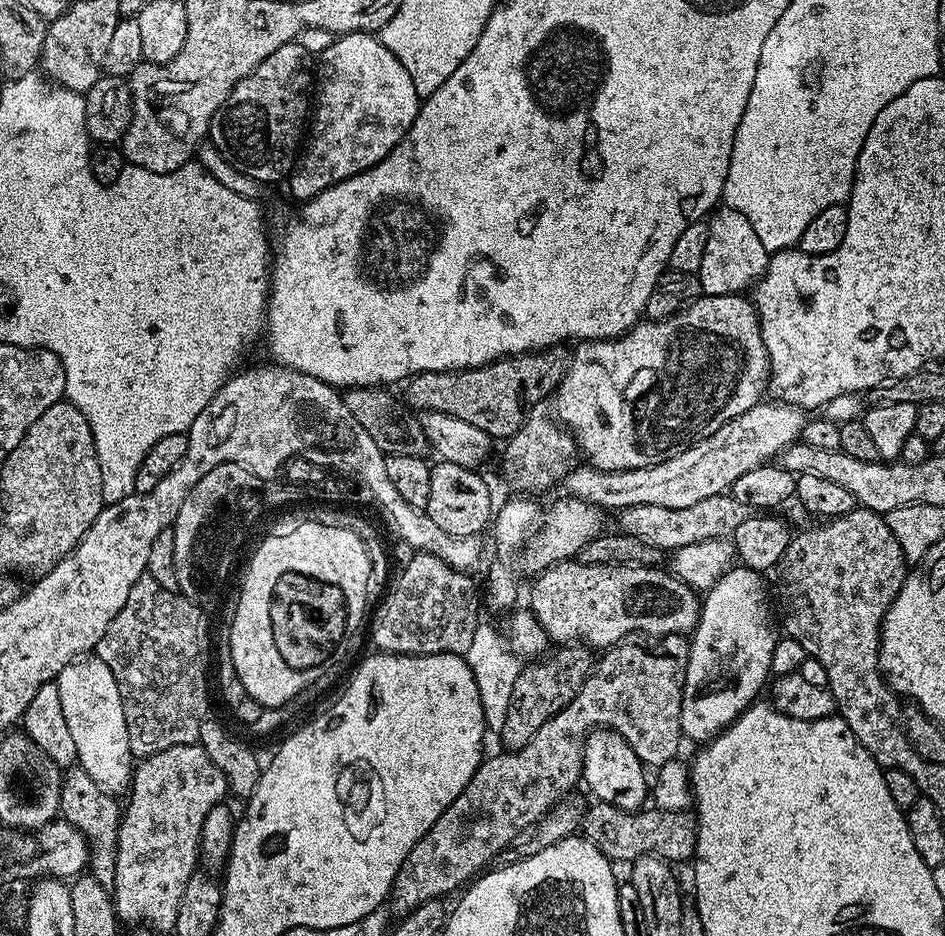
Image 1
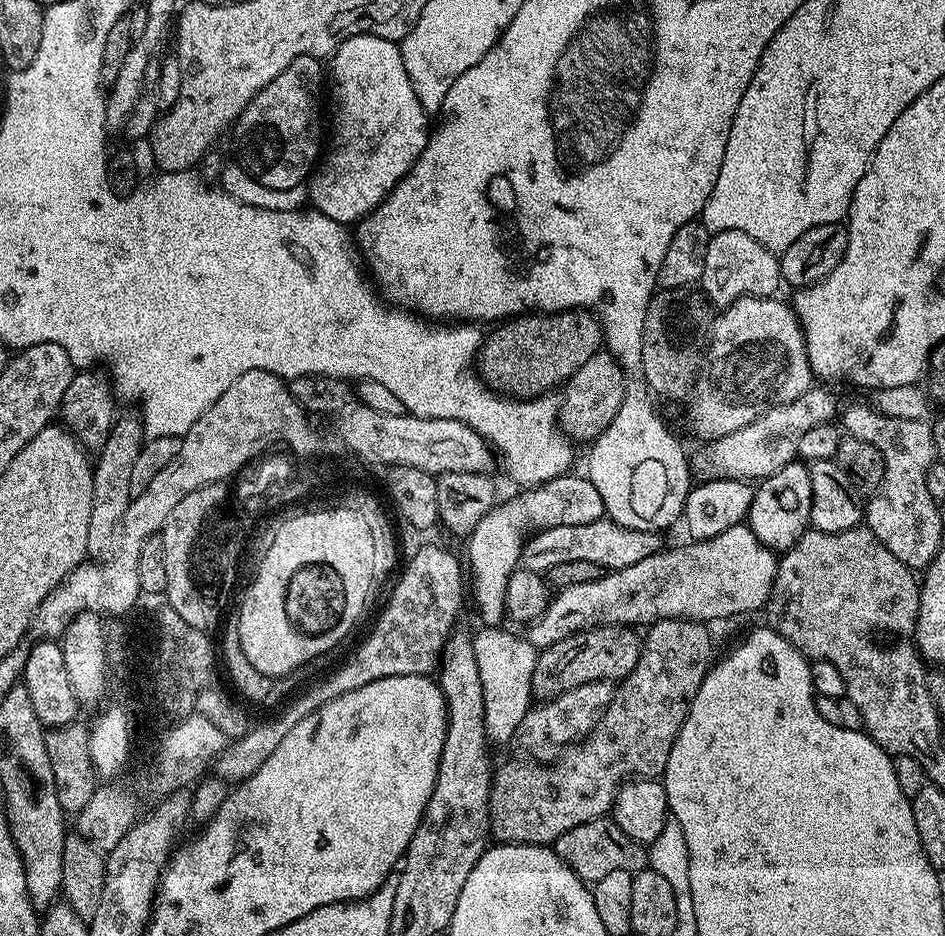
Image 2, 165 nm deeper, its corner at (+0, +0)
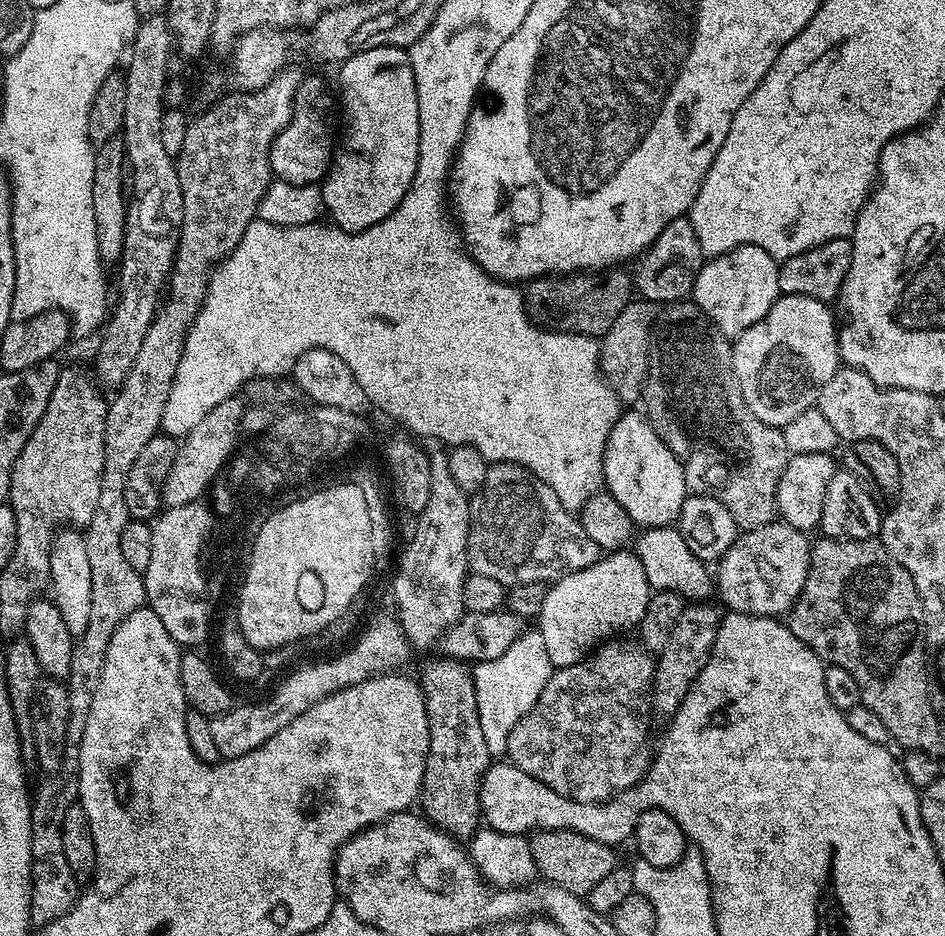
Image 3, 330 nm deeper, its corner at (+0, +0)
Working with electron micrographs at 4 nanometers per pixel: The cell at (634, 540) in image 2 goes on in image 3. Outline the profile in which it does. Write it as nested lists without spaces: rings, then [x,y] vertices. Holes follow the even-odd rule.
[[[496,462],[489,467],[486,482],[477,492],[471,493],[468,501],[468,567],[472,572],[486,574],[494,582],[505,586],[522,582],[553,582],[574,571],[586,569],[602,556],[602,549],[586,534],[575,515],[564,509],[561,493],[546,486],[535,474],[521,464]]]

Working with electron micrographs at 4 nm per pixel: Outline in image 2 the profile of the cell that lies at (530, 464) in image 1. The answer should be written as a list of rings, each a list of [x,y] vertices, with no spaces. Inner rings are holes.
[[[606,350],[596,352],[594,358],[587,360],[583,366],[578,366],[576,373],[563,385],[564,397],[561,395],[558,400],[559,423],[573,441],[593,442],[610,426],[623,404],[623,380],[619,362]]]

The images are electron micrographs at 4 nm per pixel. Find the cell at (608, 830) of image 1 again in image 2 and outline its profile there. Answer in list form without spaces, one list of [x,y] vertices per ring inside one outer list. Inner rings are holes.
[[[609,817],[591,819],[590,822],[566,831],[556,839],[554,851],[574,870],[576,876],[587,884],[600,881],[611,871],[626,870],[635,874],[649,865],[647,847],[623,834],[622,828]]]

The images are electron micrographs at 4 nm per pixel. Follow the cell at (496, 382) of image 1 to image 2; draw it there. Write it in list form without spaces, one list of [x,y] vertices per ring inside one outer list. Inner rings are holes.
[[[574,308],[571,312],[530,312],[517,314],[501,323],[492,333],[483,337],[480,351],[474,361],[475,371],[481,380],[494,392],[513,398],[531,398],[542,396],[559,389],[568,383],[587,360],[601,351],[604,344],[604,330],[599,320],[583,308]]]

